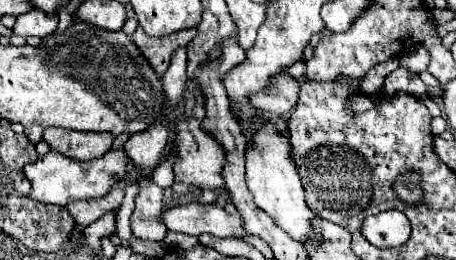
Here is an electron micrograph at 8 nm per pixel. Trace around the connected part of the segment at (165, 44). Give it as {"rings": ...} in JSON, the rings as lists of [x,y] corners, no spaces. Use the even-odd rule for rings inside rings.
{"rings":[[[137,27],[137,31],[131,37],[135,45],[141,49],[141,53],[145,53],[145,57],[149,59],[155,73],[163,75],[171,63],[171,55],[179,47],[187,47],[195,35],[197,35],[197,29],[189,29],[189,31],[171,33],[169,37],[157,39],[157,37],[149,37],[141,27]]]}

